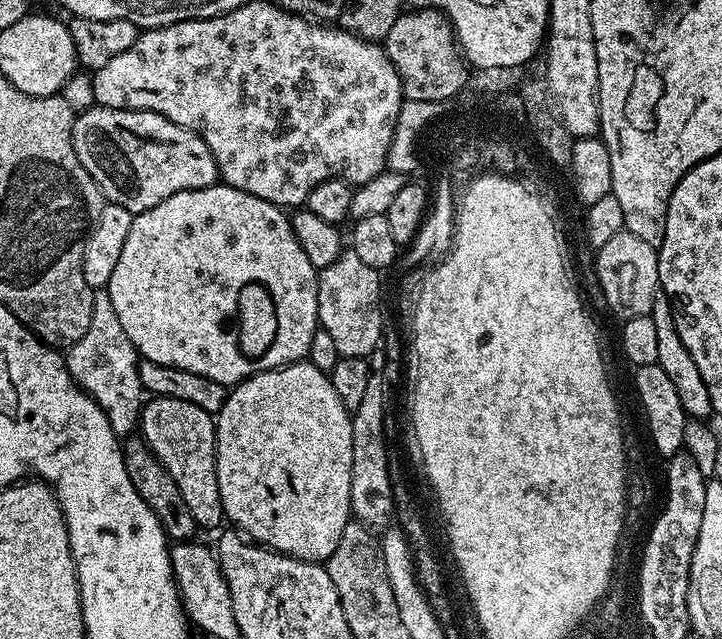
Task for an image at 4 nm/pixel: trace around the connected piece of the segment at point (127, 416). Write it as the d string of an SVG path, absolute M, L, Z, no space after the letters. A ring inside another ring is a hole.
M100 290L92 296L90 330L86 330L86 334L82 334L82 338L72 346L76 352L71 348L66 352L72 360L68 373L76 372L74 379L77 384L108 413L117 433L127 433L128 424L135 420L137 423L142 412L140 365L136 347L130 338L126 338L126 330L122 330L122 322L118 322L118 313L114 310L114 302L110 302L108 291Z

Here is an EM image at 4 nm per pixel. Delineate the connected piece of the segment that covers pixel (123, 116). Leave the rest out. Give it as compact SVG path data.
M93 106L73 119L72 145L74 154L78 154L78 162L82 162L90 178L94 178L105 201L126 206L126 210L134 214L150 210L158 206L158 202L179 192L208 188L218 180L216 159L212 157L212 151L208 149L200 134L170 122L157 112Z

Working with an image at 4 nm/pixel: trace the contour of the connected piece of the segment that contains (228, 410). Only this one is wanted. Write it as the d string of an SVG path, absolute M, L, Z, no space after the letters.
M307 362L285 364L283 368L271 368L269 372L259 372L257 376L243 380L229 391L227 404L222 411L215 413L214 419L216 421L218 490L222 494L225 517L229 521L233 520L237 524L233 525L245 537L251 538L255 543L270 548L274 552L282 552L285 556L294 557L295 560L327 562L342 538L342 530L346 530L346 526L353 519L350 482L352 481L352 459L354 458L350 409L342 406L342 398L338 398L329 373L318 370L313 364Z

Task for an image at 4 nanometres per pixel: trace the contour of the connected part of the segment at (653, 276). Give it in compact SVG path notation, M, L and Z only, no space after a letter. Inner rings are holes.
M625 230L614 234L614 238L610 238L610 242L599 248L595 255L596 276L600 279L605 302L620 318L649 315L662 284L662 265L657 249L633 232Z

